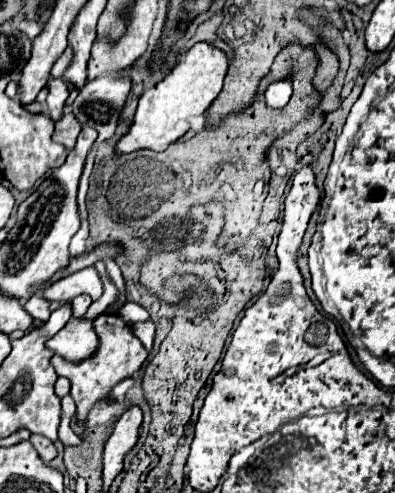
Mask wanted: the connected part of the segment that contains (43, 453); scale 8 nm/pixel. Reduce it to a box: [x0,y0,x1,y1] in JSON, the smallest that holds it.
[30,434,56,464]

